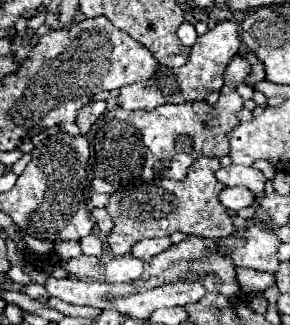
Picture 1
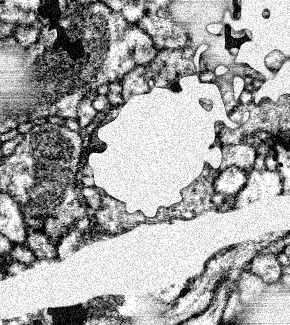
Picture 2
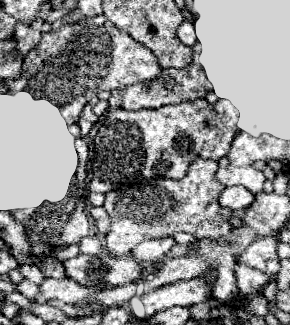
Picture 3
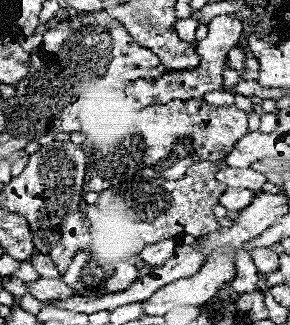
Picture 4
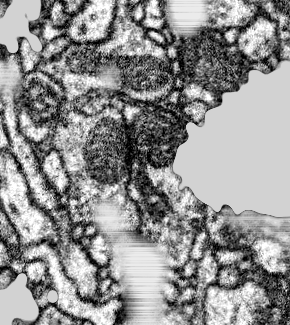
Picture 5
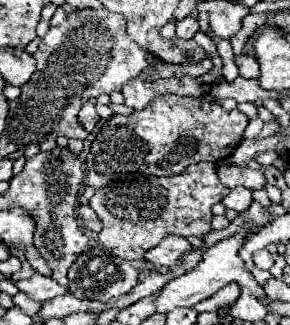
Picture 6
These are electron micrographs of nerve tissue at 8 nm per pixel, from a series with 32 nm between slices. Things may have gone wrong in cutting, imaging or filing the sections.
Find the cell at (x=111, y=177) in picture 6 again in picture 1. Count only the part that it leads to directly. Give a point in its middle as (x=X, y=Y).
(x=160, y=145)

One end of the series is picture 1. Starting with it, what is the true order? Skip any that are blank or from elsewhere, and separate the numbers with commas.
1, 3, 2, 4, 5, 6

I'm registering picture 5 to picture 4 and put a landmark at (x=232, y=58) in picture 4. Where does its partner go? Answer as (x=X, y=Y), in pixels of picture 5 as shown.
(x=239, y=260)

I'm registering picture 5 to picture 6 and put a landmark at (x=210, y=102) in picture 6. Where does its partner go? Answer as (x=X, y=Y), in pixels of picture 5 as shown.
(x=198, y=234)

